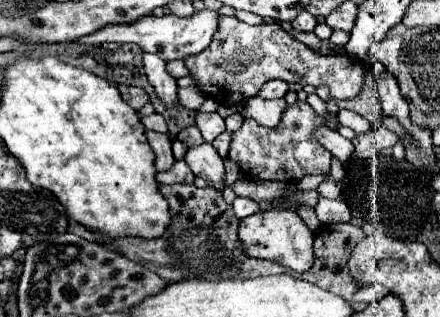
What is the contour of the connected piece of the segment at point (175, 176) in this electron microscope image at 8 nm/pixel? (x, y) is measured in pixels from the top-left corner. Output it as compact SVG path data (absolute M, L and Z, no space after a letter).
M178 160L170 170L158 172L156 180L160 184L194 184L194 174L184 160Z

